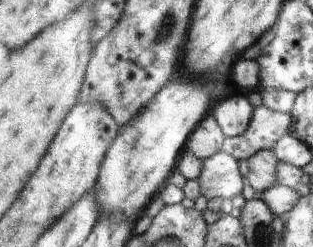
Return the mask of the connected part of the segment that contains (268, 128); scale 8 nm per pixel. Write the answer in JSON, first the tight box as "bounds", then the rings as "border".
{"bounds":[223,103,295,161],"border":[[[264,103],[256,108],[249,130],[241,136],[227,136],[223,150],[238,161],[248,161],[261,151],[275,150],[278,142],[293,132],[295,123],[293,115],[275,110]]]}

